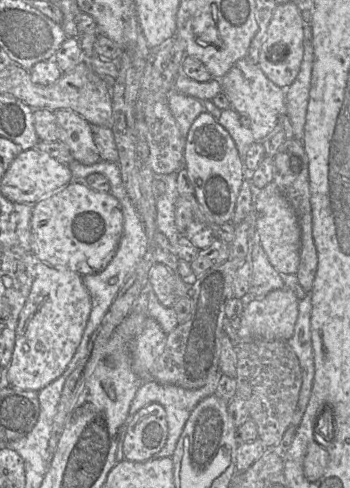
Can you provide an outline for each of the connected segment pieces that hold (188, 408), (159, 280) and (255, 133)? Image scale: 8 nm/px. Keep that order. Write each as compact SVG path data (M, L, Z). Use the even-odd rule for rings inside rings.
M217 373L216 376L211 379L205 386L194 390L184 389L182 387L170 384L162 384L155 380L142 380L143 382L131 402L127 421L121 427L127 427L128 422L131 418L133 418L135 413L151 403L159 403L164 407L168 424L168 438L164 447L159 452L153 454L147 461L172 457L178 439L181 436L185 423L189 418L192 410L202 399L215 394L221 375L223 374Z
M155 263L148 274L149 287L154 291L159 302L165 307L172 307L181 297L189 294L191 285L163 264Z
M246 58L239 59L230 70L219 79L199 82L182 72L175 79L173 89L199 100L212 100L221 91L226 95L231 108L222 110L218 123L230 134L235 142L244 165L244 157L251 144L262 142L279 123L279 117L286 115L286 89L269 80L258 64L250 63ZM241 117L250 121L249 128L241 123Z

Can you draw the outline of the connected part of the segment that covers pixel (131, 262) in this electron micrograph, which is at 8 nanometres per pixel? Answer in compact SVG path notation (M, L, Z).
M100 159L100 161L94 164L85 165L77 161L72 161L68 164L68 167L72 172L74 179L73 181L84 181L85 178L91 173L103 174L110 183L109 193L111 193L119 201L123 213L123 234L111 261L102 271L95 274L82 276L83 284L89 292L92 302L92 309L83 333L83 337L89 337L90 339L92 334L101 324L103 317L109 310L118 292L129 279L135 267L146 255L148 251L148 239L138 212L129 198L129 195L122 182L121 170L118 163L108 162Z

